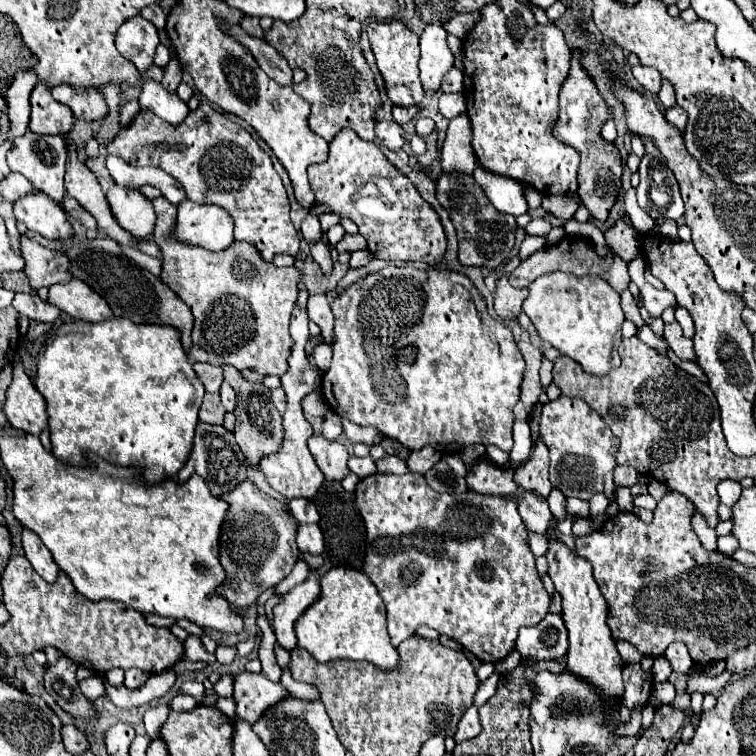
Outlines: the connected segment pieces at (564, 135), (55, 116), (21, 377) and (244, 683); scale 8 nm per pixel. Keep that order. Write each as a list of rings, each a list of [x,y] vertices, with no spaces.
[[[573,50],[571,72],[561,86],[559,102],[561,102],[561,110],[559,110],[559,120],[553,128],[553,134],[561,142],[565,142],[567,146],[571,146],[579,152],[581,164],[579,164],[577,180],[579,180],[581,202],[589,210],[591,218],[605,222],[613,204],[617,202],[617,196],[621,190],[621,154],[615,144],[603,140],[603,136],[601,136],[601,126],[605,124],[605,120],[611,118],[611,110],[599,96],[593,80],[583,70],[577,50]]]
[[[37,84],[31,92],[31,120],[29,130],[35,134],[65,136],[73,130],[73,114],[69,106],[57,102],[45,84]]]
[[[13,360],[13,382],[7,388],[7,402],[3,410],[9,424],[17,430],[39,436],[43,428],[47,428],[45,398],[25,374],[21,360]]]
[[[241,672],[233,678],[233,700],[237,704],[237,720],[255,722],[265,708],[273,706],[289,694],[279,682],[271,682],[265,674]]]

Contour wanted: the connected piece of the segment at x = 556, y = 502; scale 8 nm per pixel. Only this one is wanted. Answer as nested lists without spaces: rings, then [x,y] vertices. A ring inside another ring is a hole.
[[[553,488],[551,494],[547,496],[547,504],[549,504],[555,520],[557,518],[565,518],[565,496],[557,488]]]

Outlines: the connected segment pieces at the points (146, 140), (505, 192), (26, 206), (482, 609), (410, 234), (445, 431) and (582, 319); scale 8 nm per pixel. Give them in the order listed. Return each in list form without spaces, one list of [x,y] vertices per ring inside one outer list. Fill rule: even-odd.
[[[201,102],[199,108],[191,110],[189,116],[177,126],[161,120],[159,116],[155,116],[149,110],[141,110],[131,120],[131,124],[115,136],[115,140],[109,146],[109,152],[121,156],[131,166],[157,166],[157,168],[165,170],[183,186],[187,198],[193,202],[223,206],[233,216],[235,238],[255,246],[263,260],[273,262],[275,254],[295,256],[299,252],[299,236],[289,218],[289,198],[287,198],[281,178],[277,176],[277,172],[271,164],[271,158],[259,148],[259,144],[251,138],[251,134],[245,128],[231,122],[221,112],[213,110],[207,102]],[[205,116],[209,118],[209,124],[203,122]]]
[[[483,170],[473,172],[475,182],[489,194],[493,200],[493,206],[499,212],[511,214],[511,216],[521,216],[528,211],[527,200],[523,192],[523,186],[511,178],[503,178],[497,174],[487,174]]]
[[[39,190],[15,200],[13,212],[17,222],[23,222],[29,230],[43,234],[49,240],[65,240],[73,234],[61,206]]]
[[[413,472],[403,474],[403,476],[371,474],[371,476],[363,478],[357,484],[355,496],[357,496],[357,508],[359,508],[359,514],[361,514],[363,522],[365,522],[365,534],[367,534],[363,572],[371,578],[371,582],[377,586],[381,598],[385,600],[389,636],[391,636],[393,646],[399,646],[405,638],[413,636],[419,626],[429,626],[429,628],[449,636],[451,640],[459,642],[463,648],[473,652],[481,662],[497,664],[509,652],[515,650],[515,638],[517,638],[517,632],[519,632],[521,626],[537,626],[545,618],[545,614],[549,610],[549,596],[547,596],[543,580],[541,580],[541,576],[539,576],[539,572],[535,568],[535,556],[533,556],[533,552],[529,548],[529,534],[527,534],[527,530],[525,530],[525,526],[521,522],[517,506],[511,500],[501,498],[501,496],[481,496],[477,492],[439,494],[431,486],[427,486],[423,474],[413,474]]]
[[[349,128],[341,130],[329,144],[327,162],[309,168],[309,184],[317,198],[317,204],[329,206],[335,214],[339,214],[341,218],[351,218],[359,226],[359,234],[367,240],[367,248],[375,258],[389,262],[441,262],[447,242],[437,212],[419,196],[413,182],[385,158],[377,144],[357,138],[357,134],[353,134],[353,130]]]
[[[387,266],[375,274],[369,274],[361,278],[359,282],[347,286],[331,304],[333,316],[335,316],[335,342],[333,342],[333,362],[331,368],[323,374],[323,386],[321,392],[329,406],[341,416],[347,418],[359,426],[375,426],[381,434],[387,438],[393,438],[401,442],[403,446],[411,450],[419,450],[423,446],[433,446],[439,452],[455,452],[463,446],[471,444],[497,444],[501,450],[509,452],[513,448],[513,406],[519,402],[519,386],[523,380],[523,370],[525,370],[525,360],[521,352],[517,350],[517,344],[513,340],[511,330],[493,320],[491,316],[483,314],[483,320],[479,316],[477,304],[475,304],[475,286],[471,280],[459,272],[449,272],[449,270],[415,270],[415,268],[397,268],[397,266]]]
[[[565,272],[545,274],[529,286],[523,312],[531,318],[543,342],[573,358],[585,372],[605,376],[621,364],[617,348],[621,344],[621,324],[625,318],[619,306],[619,294],[603,278],[577,278]]]

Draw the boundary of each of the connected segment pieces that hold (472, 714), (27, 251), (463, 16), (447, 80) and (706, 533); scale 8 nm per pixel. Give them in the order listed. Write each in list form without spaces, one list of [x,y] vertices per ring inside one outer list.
[[[471,706],[461,716],[459,726],[457,726],[457,734],[453,738],[455,738],[455,742],[463,742],[463,740],[469,740],[469,738],[475,738],[479,732],[481,732],[481,724],[479,724],[479,716],[477,716],[477,708]]]
[[[25,234],[21,236],[19,246],[21,246],[21,254],[27,262],[25,274],[31,278],[31,286],[35,290],[39,290],[43,286],[49,288],[53,284],[71,280],[69,260],[63,254],[37,244],[35,240],[27,238]]]
[[[479,11],[461,13],[451,18],[449,22],[443,24],[443,27],[445,28],[445,30],[447,30],[448,33],[452,33],[459,39],[463,40],[464,38],[466,38],[475,24],[479,21],[479,19]]]
[[[457,68],[449,70],[449,74],[445,74],[441,82],[441,90],[443,92],[461,92],[463,90],[463,72]]]
[[[693,516],[693,528],[701,540],[701,544],[707,548],[707,550],[717,550],[717,532],[715,530],[709,530],[705,526],[705,522],[701,520],[701,516]]]

